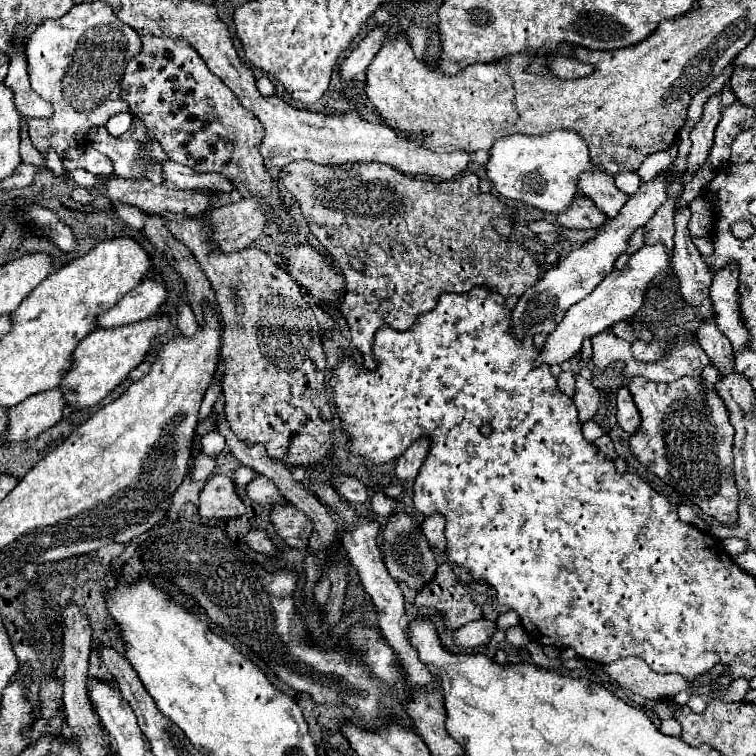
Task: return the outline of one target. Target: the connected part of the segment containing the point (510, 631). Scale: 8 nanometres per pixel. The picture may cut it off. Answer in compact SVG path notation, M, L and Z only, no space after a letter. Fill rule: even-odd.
M512 626L512 628L506 628L506 642L510 642L516 648L522 648L524 644L530 642L530 636L524 632L522 626Z

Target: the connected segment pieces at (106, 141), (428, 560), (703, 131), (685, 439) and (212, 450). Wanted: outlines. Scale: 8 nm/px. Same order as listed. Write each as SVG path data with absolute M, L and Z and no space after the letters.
M134 120L130 130L126 134L122 134L120 138L110 138L110 134L106 132L106 128L94 128L94 132L88 134L88 142L100 150L102 154L106 154L112 162L114 162L114 174L118 178L126 178L126 180L150 180L152 184L164 184L164 172L162 172L162 164L168 160L166 152L162 152L162 146L158 146L158 140L154 140L154 136L150 136L150 132L146 132L146 126L142 124L142 120Z
M394 513L388 523L382 527L381 534L382 546L380 546L380 550L384 556L384 564L396 582L404 582L410 590L420 592L424 586L428 586L434 580L436 568L438 568L436 556L426 540L426 536L422 534L420 526L416 526L408 514Z
M712 94L704 104L704 116L694 126L692 138L692 152L690 152L690 166L688 172L696 172L706 160L714 140L714 130L720 122L720 94Z
M684 376L680 380L674 380L672 384L654 384L644 378L634 378L628 384L628 390L632 392L634 404L640 412L640 428L628 438L630 452L634 458L646 466L652 474L662 478L670 488L674 488L678 494L686 496L690 502L694 502L704 514L716 518L718 522L730 526L738 520L738 488L734 484L734 464L732 464L732 440L734 440L734 428L728 420L728 410L724 402L720 400L716 390L704 390L702 378L690 378Z
M216 430L216 432L208 432L208 434L202 438L202 452L208 454L208 456L220 454L220 452L224 450L224 446L226 446L226 442L224 442L224 438L220 436L218 430Z

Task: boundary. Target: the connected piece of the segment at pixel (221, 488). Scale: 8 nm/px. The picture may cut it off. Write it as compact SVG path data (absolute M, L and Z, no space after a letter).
M214 474L200 492L198 514L202 518L238 518L246 512L234 482L224 474Z

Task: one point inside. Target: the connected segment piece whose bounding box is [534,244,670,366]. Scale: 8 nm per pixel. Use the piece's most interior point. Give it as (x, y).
(621, 293)

